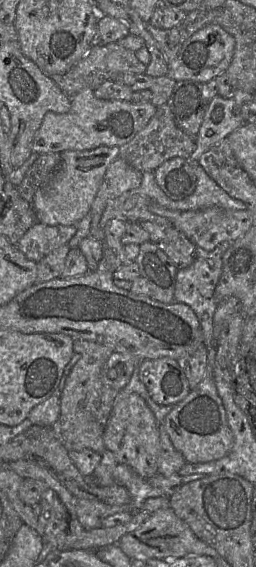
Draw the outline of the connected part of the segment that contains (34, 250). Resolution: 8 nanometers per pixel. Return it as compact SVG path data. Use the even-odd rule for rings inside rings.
M36 221L22 236L17 247L28 259L38 263L53 250L67 245L76 231L76 225L50 226Z

